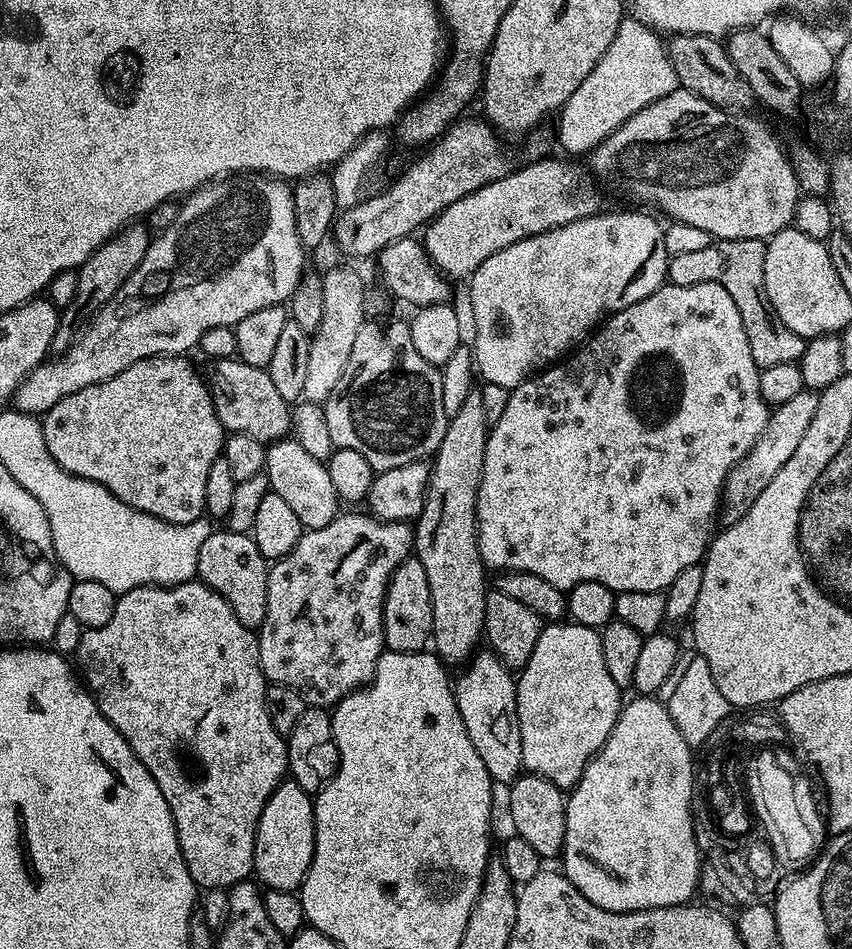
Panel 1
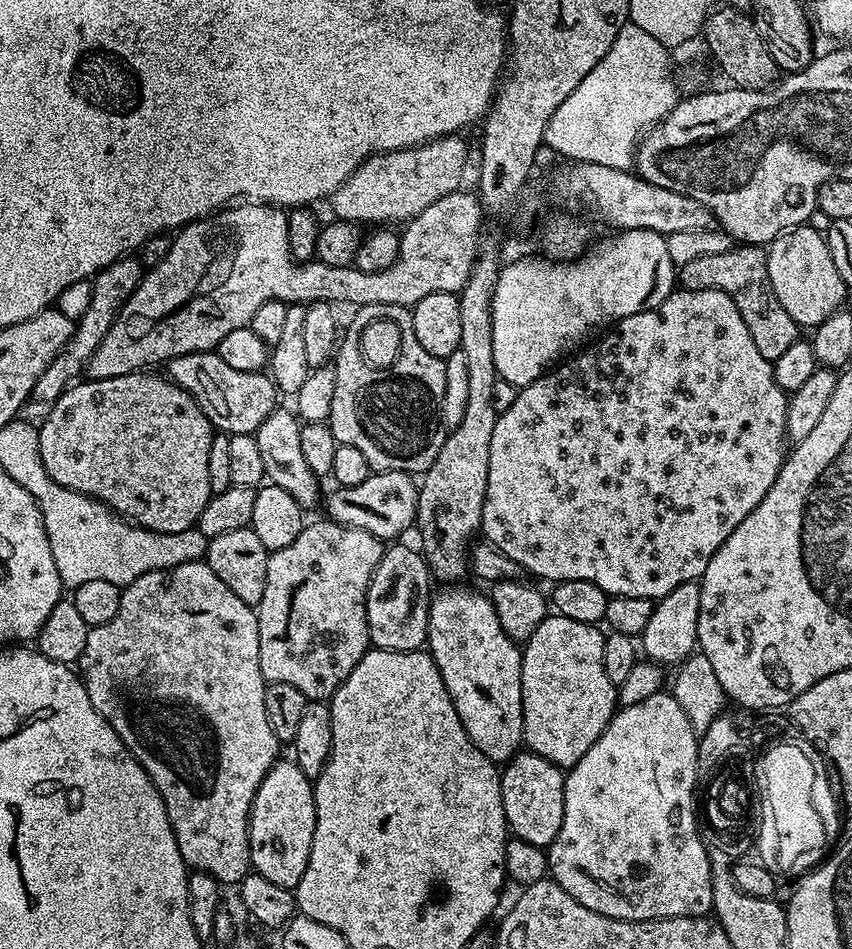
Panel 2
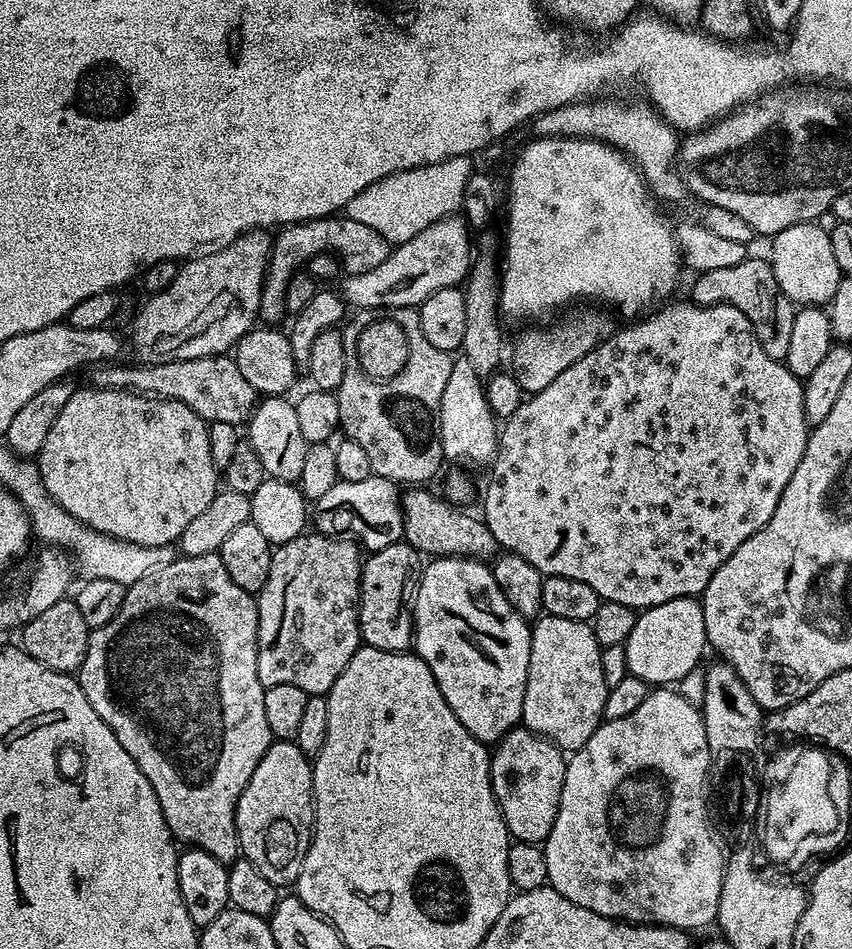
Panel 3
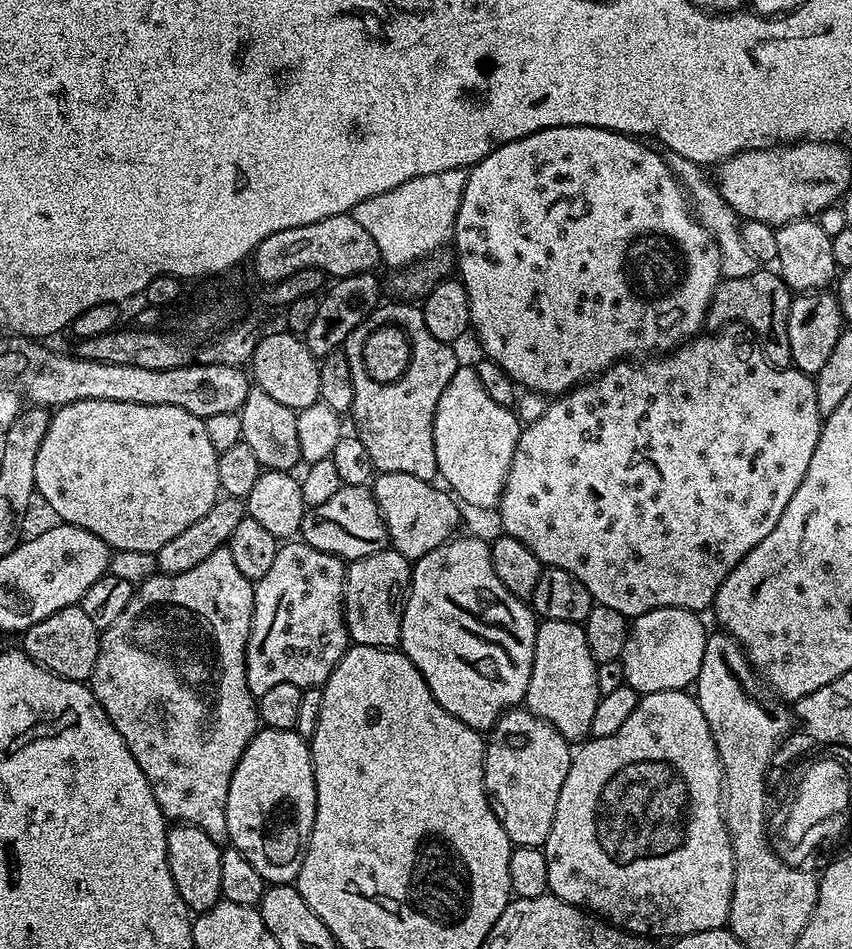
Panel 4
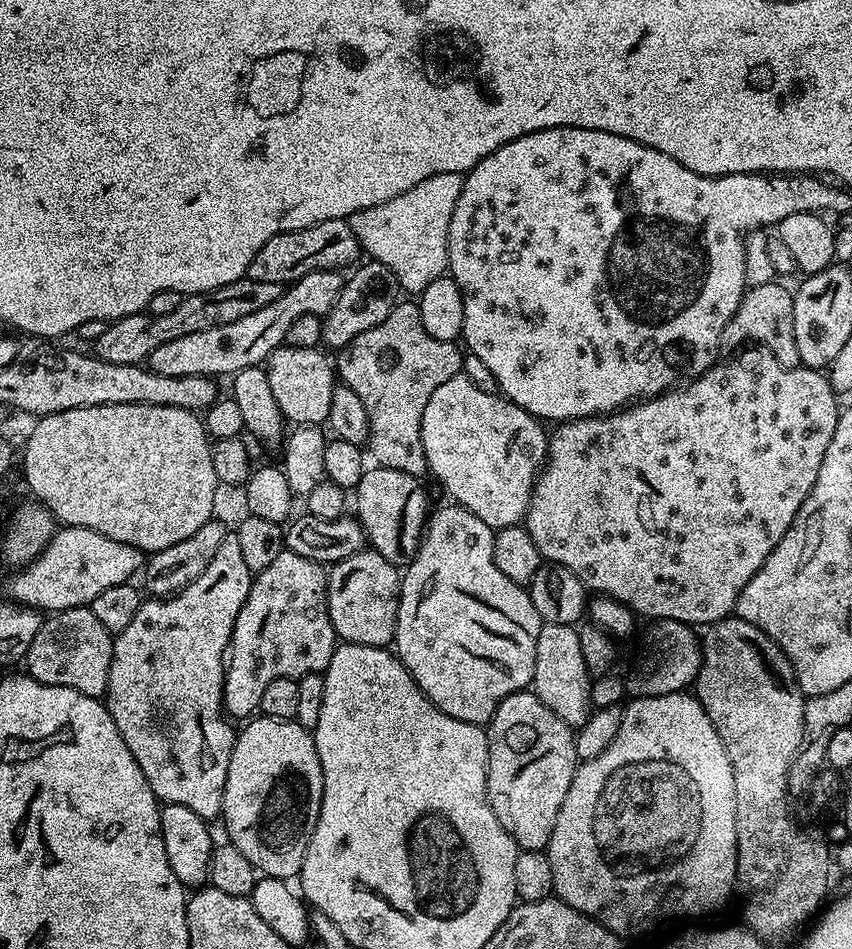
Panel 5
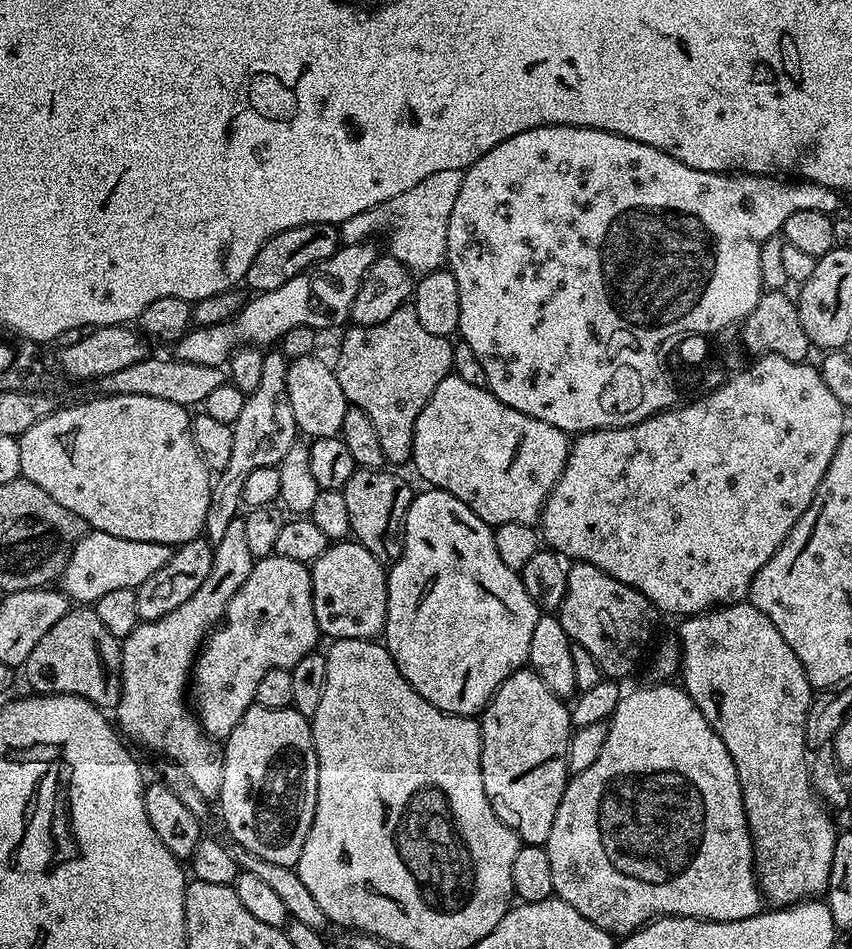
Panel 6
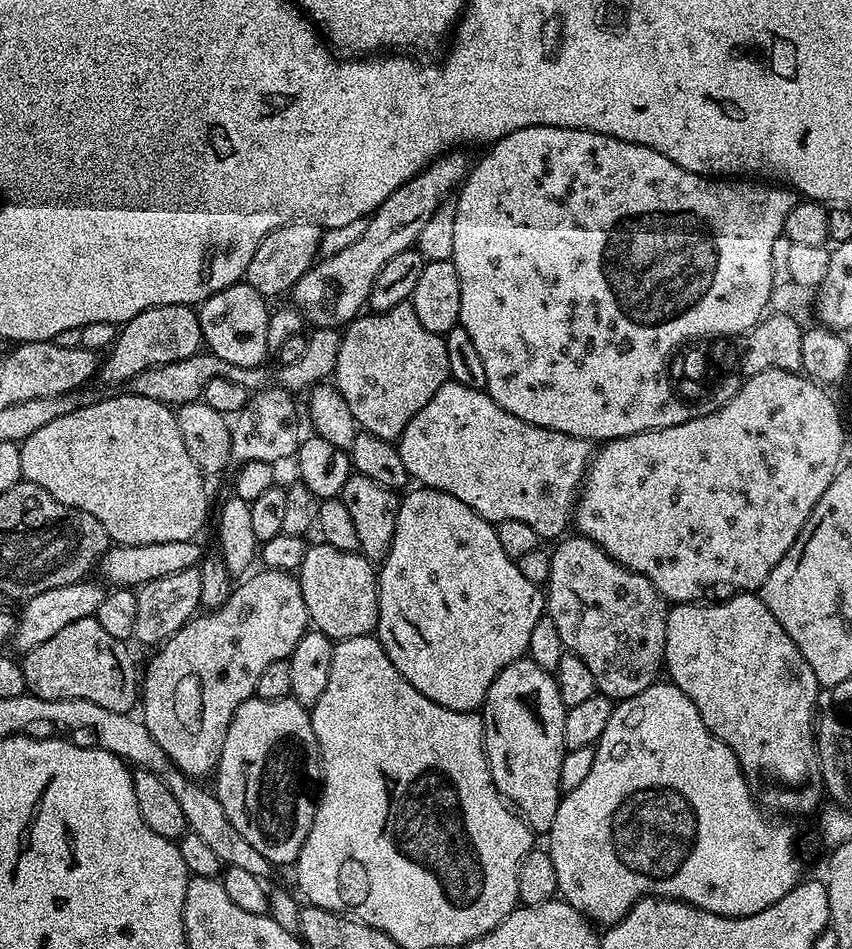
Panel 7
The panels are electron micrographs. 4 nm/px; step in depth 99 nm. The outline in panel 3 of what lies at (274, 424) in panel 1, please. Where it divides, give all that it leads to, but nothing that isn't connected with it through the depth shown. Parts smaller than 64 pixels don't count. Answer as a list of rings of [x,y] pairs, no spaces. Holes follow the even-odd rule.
[[[224,354],[135,367],[123,368],[120,362],[97,367],[91,383],[98,388],[122,388],[162,400],[177,400],[190,406],[190,410],[197,412],[205,422],[217,420],[237,426],[247,421],[258,403],[254,386],[246,382],[234,360]]]

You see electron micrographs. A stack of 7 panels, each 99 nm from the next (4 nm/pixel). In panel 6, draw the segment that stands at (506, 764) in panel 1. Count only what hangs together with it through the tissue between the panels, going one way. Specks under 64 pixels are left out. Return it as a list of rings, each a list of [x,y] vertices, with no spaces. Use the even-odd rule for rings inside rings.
[[[431,486],[425,487],[425,492],[417,491],[413,495],[410,506],[406,510],[404,519],[404,549],[402,554],[387,569],[388,574],[388,605],[386,606],[386,622],[382,633],[382,643],[387,648],[389,654],[394,658],[398,670],[438,710],[448,712],[452,716],[470,716],[475,717],[483,713],[492,701],[493,694],[510,678],[510,674],[521,671],[528,664],[528,655],[530,654],[530,638],[534,634],[534,626],[539,622],[542,615],[541,609],[537,608],[535,602],[526,594],[526,586],[522,586],[520,573],[510,570],[506,562],[502,562],[502,557],[498,555],[498,546],[494,546],[494,528],[478,518],[466,502],[454,498],[454,494],[443,492],[440,488]]]

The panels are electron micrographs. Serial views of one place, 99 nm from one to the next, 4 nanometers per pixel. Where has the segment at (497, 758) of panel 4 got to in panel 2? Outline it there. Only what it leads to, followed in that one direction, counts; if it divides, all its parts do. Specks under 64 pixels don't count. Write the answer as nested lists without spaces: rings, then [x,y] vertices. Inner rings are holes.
[[[521,750],[503,765],[500,773],[500,789],[502,790],[502,810],[506,810],[506,822],[511,835],[517,840],[525,840],[534,846],[547,849],[554,842],[558,830],[562,830],[564,817],[564,778],[565,773],[546,758],[527,750]]]

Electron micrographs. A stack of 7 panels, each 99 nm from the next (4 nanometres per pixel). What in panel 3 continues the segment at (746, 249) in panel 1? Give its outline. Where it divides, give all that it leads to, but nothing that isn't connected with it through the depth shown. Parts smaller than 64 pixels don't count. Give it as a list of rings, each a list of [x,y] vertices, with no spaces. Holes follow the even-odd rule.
[[[745,258],[742,262],[738,262],[738,266],[726,266],[726,270],[702,272],[695,279],[696,281],[692,284],[691,303],[701,306],[729,304],[738,310],[742,310],[742,314],[746,314],[762,350],[766,350],[766,354],[770,354],[770,358],[784,361],[786,350],[790,350],[790,334],[794,331],[797,309],[794,307],[792,300],[786,298],[786,294],[782,294],[782,286],[778,286],[778,278],[774,278],[774,270],[767,259],[752,260],[752,258]]]

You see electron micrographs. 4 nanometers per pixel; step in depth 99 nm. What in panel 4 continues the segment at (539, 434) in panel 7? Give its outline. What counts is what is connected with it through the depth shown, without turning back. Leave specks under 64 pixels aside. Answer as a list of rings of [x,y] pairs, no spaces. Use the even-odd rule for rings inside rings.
[[[475,367],[456,368],[454,378],[446,382],[434,414],[434,458],[439,479],[445,480],[457,501],[472,508],[495,509],[499,505],[522,427],[514,413],[486,394]]]

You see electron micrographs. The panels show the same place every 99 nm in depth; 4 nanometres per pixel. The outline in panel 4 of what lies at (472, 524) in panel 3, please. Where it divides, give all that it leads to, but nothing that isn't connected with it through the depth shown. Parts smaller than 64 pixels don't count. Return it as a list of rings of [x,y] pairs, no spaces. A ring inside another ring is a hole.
[[[381,472],[370,484],[377,510],[384,520],[387,543],[409,562],[420,560],[426,554],[430,554],[430,550],[453,539],[457,531],[455,528],[460,524],[461,505],[443,487],[432,487],[436,486],[422,478],[414,478],[414,474],[397,472]]]

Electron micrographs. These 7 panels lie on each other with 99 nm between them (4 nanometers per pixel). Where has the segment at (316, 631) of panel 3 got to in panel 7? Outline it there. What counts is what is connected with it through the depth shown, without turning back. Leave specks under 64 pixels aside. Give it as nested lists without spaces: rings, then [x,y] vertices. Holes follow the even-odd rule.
[[[261,570],[257,576],[249,575],[245,584],[240,584],[228,593],[228,600],[214,611],[197,615],[187,620],[169,640],[155,649],[148,669],[142,672],[142,695],[138,704],[144,713],[142,719],[146,730],[166,750],[172,763],[193,778],[211,777],[220,763],[222,746],[226,742],[226,730],[242,706],[253,699],[258,678],[270,662],[286,660],[294,646],[309,631],[310,621],[306,601],[302,599],[302,586],[292,572]]]

